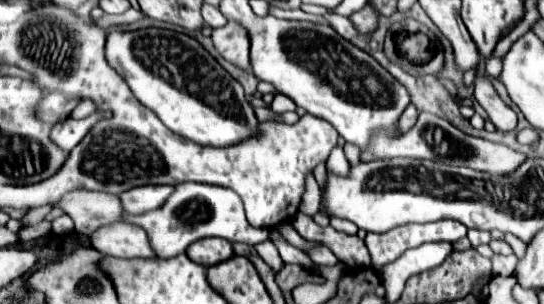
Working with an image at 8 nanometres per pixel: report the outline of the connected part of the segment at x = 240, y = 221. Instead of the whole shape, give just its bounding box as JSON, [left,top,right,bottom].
[125,182,269,258]

